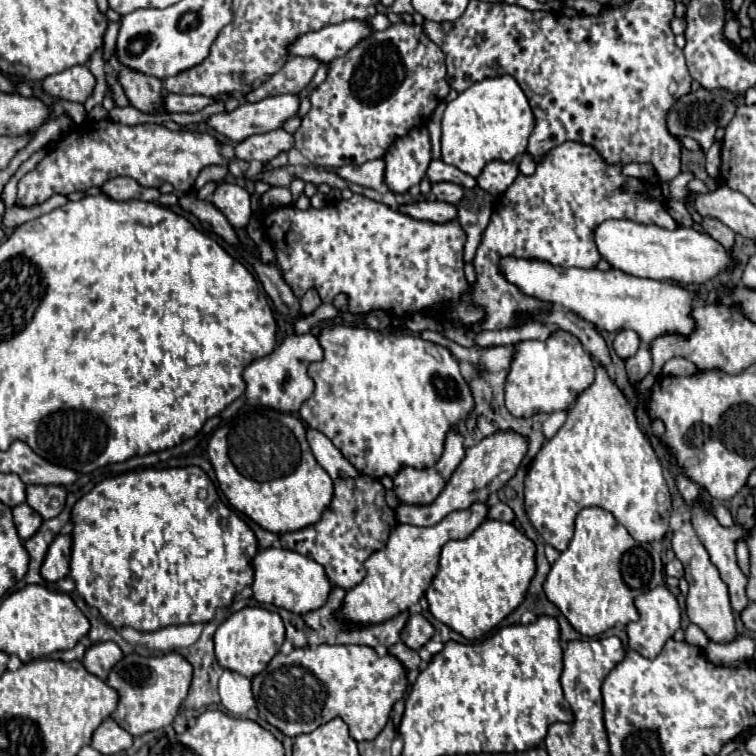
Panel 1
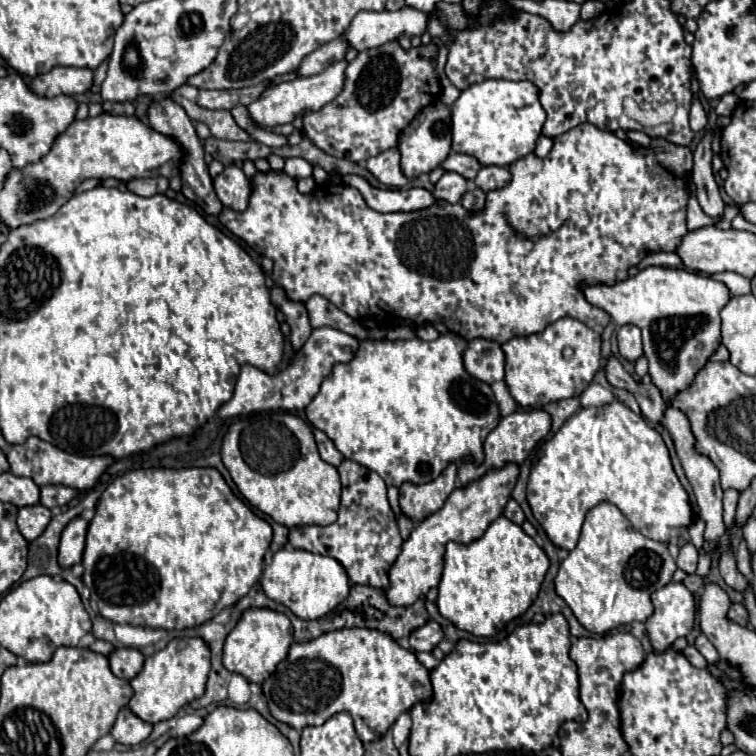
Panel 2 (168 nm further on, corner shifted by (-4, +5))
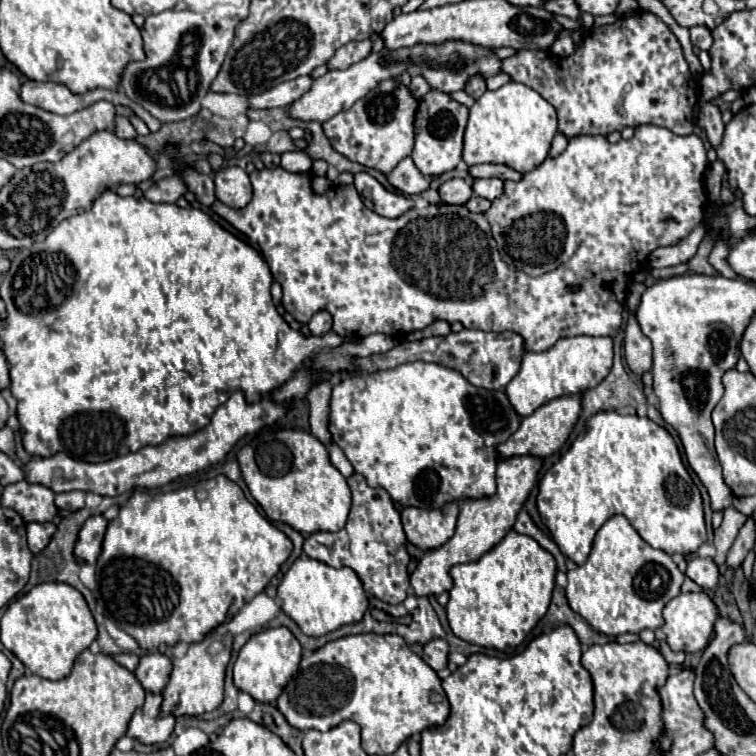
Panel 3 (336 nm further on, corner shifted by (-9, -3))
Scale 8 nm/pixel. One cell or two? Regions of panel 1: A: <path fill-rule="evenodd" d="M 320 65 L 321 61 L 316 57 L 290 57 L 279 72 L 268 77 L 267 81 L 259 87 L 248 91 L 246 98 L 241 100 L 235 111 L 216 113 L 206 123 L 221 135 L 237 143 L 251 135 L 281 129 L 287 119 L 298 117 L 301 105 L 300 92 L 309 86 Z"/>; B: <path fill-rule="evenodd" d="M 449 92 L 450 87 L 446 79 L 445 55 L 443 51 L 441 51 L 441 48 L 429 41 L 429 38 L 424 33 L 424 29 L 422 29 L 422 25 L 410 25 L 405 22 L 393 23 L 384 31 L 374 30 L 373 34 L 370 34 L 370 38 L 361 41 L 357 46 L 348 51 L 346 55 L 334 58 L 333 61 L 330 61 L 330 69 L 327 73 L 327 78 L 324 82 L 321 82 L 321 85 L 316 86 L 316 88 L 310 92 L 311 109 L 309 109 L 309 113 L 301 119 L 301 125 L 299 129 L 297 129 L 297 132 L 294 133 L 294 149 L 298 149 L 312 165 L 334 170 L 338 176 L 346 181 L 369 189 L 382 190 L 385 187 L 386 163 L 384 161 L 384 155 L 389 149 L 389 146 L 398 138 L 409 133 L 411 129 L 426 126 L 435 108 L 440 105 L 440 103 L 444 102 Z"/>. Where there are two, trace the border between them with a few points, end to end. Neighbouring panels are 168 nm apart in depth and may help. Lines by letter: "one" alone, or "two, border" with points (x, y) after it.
A: two, border (299, 94), (288, 92), (265, 96), (254, 101), (245, 100)
B: two, border (383, 158), (374, 158), (361, 164), (347, 164), (334, 170)

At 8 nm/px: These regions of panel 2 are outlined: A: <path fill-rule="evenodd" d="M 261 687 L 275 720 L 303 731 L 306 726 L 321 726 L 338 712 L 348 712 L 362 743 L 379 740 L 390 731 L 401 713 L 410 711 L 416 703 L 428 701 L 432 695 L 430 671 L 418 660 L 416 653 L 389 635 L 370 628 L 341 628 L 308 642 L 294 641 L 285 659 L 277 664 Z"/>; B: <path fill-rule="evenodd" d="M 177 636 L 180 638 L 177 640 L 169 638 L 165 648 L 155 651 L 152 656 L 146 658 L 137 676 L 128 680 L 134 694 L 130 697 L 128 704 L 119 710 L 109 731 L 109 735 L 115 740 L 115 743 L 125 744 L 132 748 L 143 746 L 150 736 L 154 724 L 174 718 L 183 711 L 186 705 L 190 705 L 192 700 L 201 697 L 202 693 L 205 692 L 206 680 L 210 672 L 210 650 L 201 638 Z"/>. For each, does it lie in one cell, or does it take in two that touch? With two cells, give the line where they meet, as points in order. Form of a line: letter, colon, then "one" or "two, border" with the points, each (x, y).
A: one
B: two, border (126, 704), (142, 721), (152, 725)

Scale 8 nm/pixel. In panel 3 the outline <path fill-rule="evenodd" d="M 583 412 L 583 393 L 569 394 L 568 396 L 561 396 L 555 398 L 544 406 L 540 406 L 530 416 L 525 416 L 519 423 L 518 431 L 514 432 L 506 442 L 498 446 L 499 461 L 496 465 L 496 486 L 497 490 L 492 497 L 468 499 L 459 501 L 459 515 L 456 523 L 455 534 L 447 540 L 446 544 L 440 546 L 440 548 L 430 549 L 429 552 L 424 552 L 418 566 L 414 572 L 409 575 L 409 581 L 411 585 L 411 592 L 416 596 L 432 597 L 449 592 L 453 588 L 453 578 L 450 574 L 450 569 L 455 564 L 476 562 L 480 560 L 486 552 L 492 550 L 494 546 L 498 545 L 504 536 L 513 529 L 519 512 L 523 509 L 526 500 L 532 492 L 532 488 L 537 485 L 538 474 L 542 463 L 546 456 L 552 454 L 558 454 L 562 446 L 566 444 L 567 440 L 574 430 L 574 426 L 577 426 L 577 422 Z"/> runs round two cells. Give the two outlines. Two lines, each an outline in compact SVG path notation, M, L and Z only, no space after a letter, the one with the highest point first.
M583 393L569 394L555 398L544 406L540 406L530 416L525 416L519 423L518 431L514 432L506 442L498 446L499 459L510 458L510 456L523 456L531 454L540 459L558 454L562 446L577 426L577 422L583 412Z
M531 454L499 459L495 475L497 490L494 496L459 501L460 512L454 536L451 536L450 540L447 540L446 544L440 548L430 549L429 552L423 553L416 570L409 575L411 592L416 596L427 597L432 597L432 595L437 597L444 592L449 592L453 588L450 569L455 564L476 562L498 545L513 529L532 488L537 485L542 463L542 459Z

